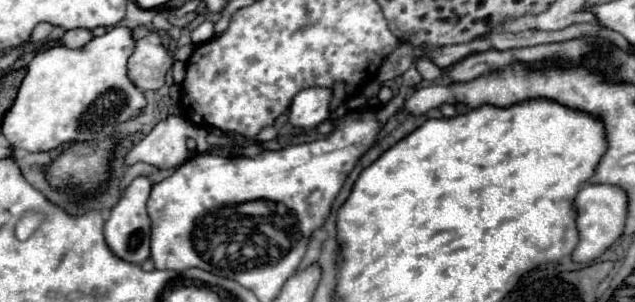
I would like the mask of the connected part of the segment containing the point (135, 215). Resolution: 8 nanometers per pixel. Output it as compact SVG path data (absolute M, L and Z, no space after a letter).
M148 176L134 178L130 182L130 186L124 190L118 204L112 208L110 218L106 220L106 226L104 226L106 244L110 246L110 250L118 258L122 258L126 262L142 264L150 256L150 216L148 216L148 210L146 210L146 202L148 202L152 186L154 184Z

